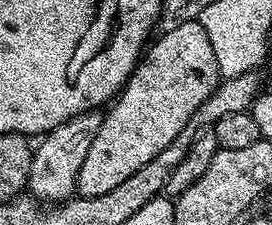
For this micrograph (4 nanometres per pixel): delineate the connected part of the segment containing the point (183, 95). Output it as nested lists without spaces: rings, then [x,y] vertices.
[[[185,22],[159,33],[134,67],[121,94],[105,111],[92,148],[88,148],[84,164],[80,164],[77,193],[84,198],[104,196],[104,192],[112,192],[116,184],[128,180],[136,168],[144,168],[152,156],[160,156],[180,136],[196,108],[212,96],[219,81],[212,40],[208,40],[208,32],[199,22]]]

